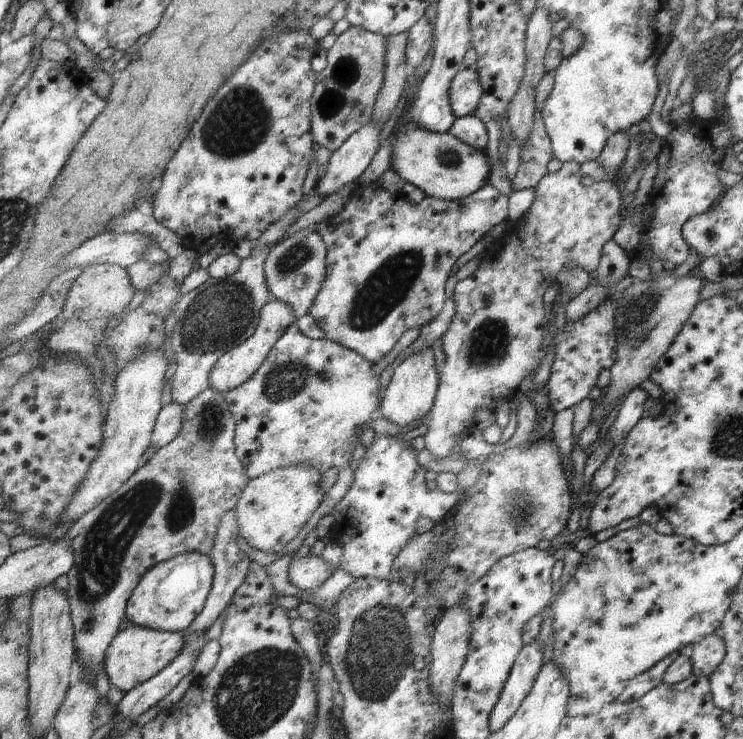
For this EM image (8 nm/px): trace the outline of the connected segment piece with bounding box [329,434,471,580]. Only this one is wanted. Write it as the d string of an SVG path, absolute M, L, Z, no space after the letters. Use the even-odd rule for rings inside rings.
M393 434L374 435L361 463L354 470L352 487L331 512L335 517L335 524L329 539L333 539L343 548L340 568L347 574L356 579L375 577L388 580L391 578L391 572L394 572L395 560L417 534L417 522L421 518L430 518L435 524L438 524L447 514L451 514L455 508L463 506L471 498L471 496L467 496L466 492L444 493L439 490L429 490L427 471L417 458L417 448L410 441L407 442Z

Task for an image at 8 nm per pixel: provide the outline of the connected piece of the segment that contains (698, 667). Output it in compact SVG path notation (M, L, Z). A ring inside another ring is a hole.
M707 635L690 645L685 656L691 664L693 675L708 677L723 660L724 652L723 640L715 635Z

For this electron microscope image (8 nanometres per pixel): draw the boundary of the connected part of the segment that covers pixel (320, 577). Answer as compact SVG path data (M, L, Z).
M311 554L301 558L292 556L289 581L301 590L314 592L333 576L334 571L321 556Z

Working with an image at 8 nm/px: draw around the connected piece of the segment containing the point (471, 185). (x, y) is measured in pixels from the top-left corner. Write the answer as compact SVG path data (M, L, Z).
M407 114L407 118L402 115L399 118L394 129L392 168L403 180L415 185L427 197L446 201L467 198L488 183L490 162L486 152L469 146L450 132L435 133L419 128L411 114Z

